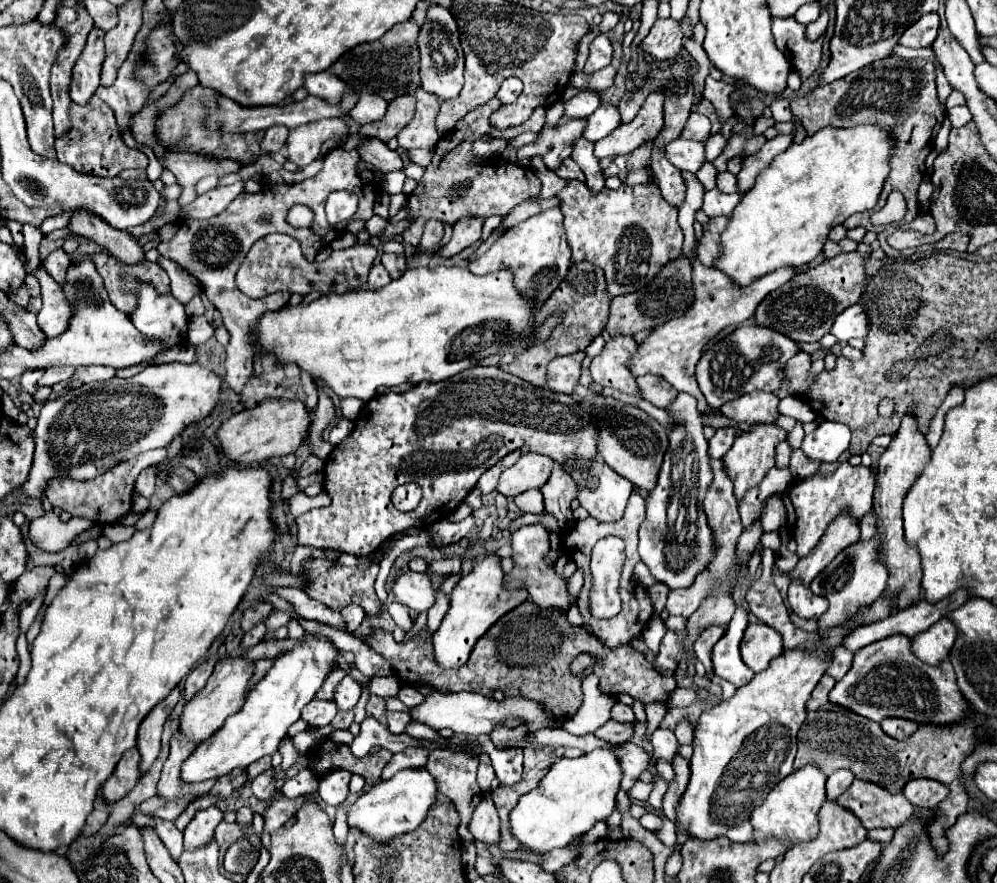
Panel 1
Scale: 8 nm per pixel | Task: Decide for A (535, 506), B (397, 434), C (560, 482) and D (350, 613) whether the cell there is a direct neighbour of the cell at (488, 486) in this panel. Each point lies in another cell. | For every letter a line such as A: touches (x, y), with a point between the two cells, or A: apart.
A: apart
B: touches (496, 463)
C: apart
D: apart

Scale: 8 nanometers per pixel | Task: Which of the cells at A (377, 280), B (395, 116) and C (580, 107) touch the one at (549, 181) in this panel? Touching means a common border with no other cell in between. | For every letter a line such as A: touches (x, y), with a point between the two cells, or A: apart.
A: apart
B: apart
C: apart

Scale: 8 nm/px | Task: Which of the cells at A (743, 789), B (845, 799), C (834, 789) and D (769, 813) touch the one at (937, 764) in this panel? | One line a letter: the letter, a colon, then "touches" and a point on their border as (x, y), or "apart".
A: touches (796, 740)
B: touches (878, 785)
C: touches (846, 769)
D: touches (814, 765)

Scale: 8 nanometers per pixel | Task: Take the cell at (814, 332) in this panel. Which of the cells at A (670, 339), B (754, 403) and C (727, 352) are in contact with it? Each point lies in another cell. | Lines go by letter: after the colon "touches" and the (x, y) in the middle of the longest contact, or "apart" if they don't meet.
A: touches (773, 291)
B: apart
C: touches (778, 331)

